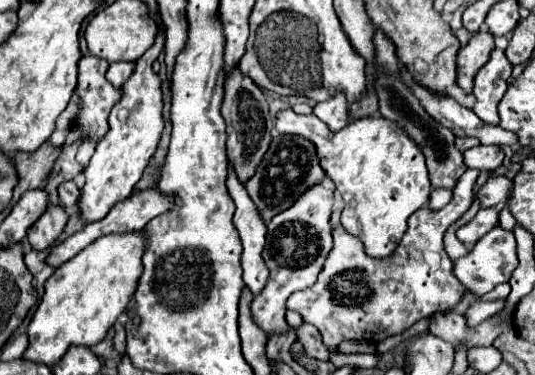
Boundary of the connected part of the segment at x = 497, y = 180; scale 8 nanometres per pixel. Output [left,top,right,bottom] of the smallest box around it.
[476,175,514,207]

